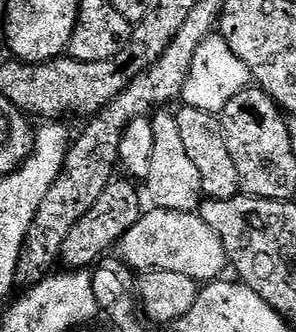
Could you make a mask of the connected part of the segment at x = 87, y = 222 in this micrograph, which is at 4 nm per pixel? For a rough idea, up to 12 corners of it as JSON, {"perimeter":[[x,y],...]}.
{"perimeter":[[113,179],[62,243],[60,261],[95,266],[142,215],[131,180]]}

